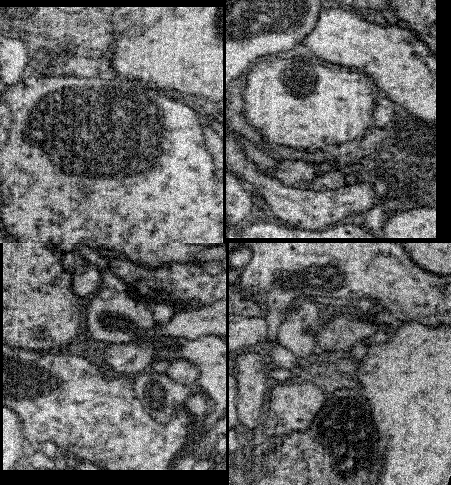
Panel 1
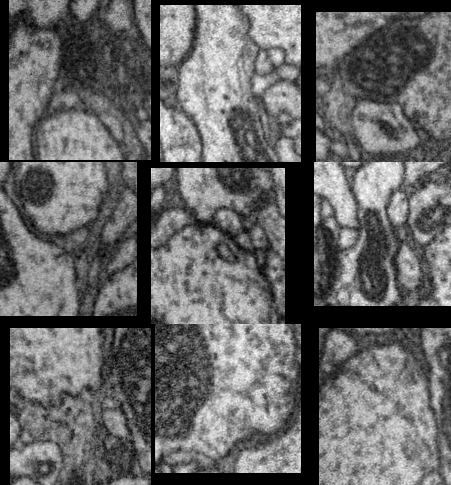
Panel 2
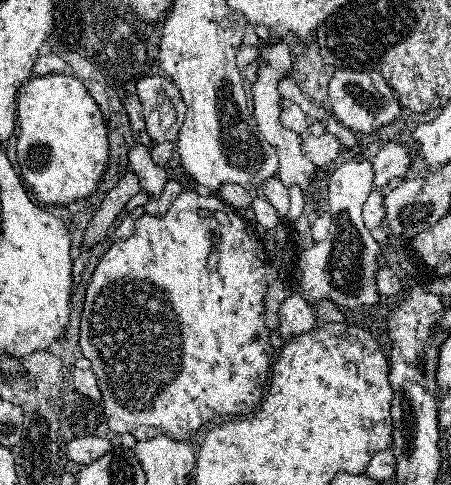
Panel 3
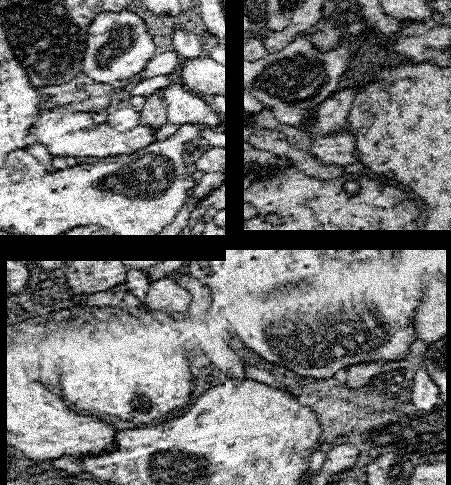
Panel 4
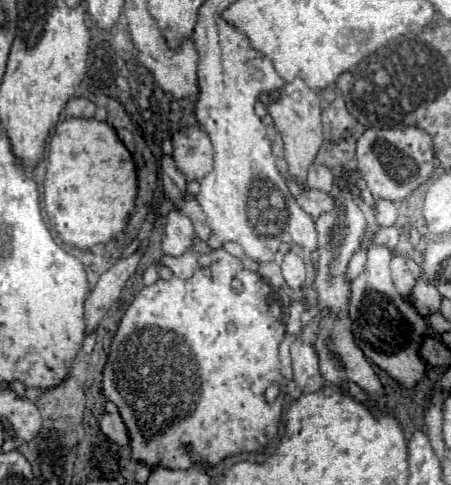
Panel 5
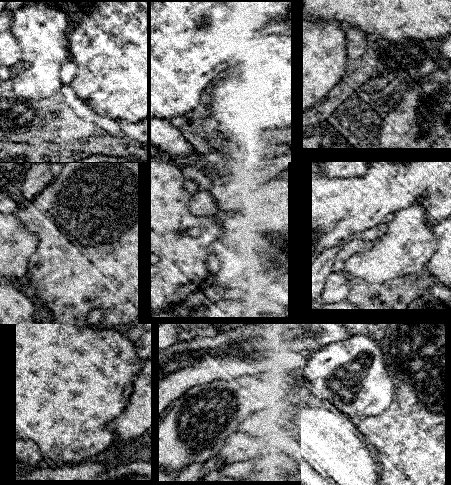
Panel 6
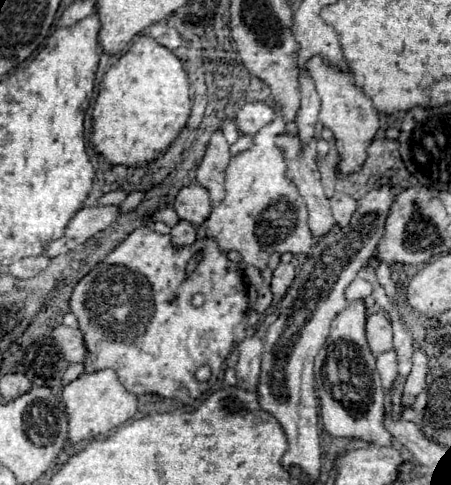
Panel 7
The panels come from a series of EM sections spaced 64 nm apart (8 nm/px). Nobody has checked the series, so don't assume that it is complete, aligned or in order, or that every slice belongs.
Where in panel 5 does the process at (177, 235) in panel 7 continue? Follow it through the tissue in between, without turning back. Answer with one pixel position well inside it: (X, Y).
(184, 267)

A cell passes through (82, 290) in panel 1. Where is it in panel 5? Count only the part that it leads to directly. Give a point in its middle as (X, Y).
(306, 365)

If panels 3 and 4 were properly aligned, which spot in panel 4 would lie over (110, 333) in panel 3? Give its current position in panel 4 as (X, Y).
(316, 349)

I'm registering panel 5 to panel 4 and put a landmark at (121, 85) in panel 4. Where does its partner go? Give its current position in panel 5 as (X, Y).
(353, 167)

